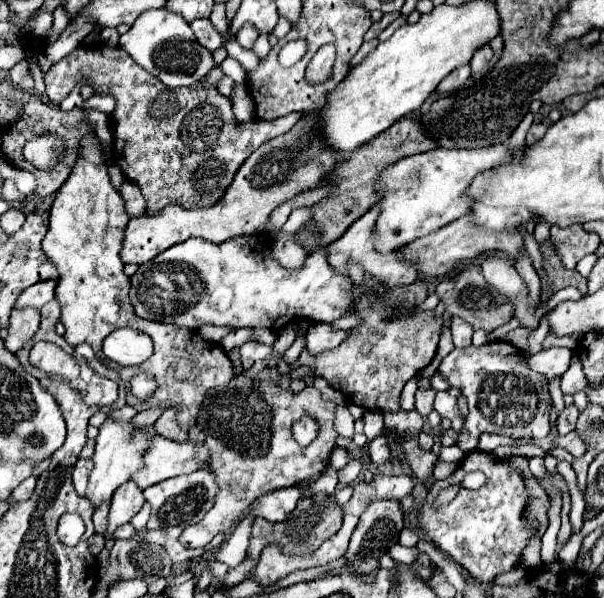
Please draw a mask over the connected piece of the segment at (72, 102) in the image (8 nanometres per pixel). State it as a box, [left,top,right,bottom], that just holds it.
[60,79,87,111]

